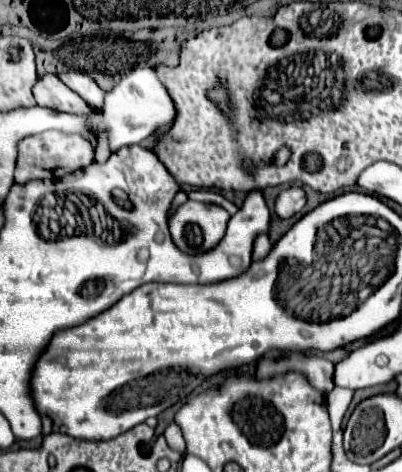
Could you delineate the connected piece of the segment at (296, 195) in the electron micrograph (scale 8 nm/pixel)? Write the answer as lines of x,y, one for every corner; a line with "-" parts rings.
290,187
286,191
282,191
276,197
276,215
280,219
288,219
292,215
296,215
298,211
302,211
302,207
306,205
306,193
300,187

